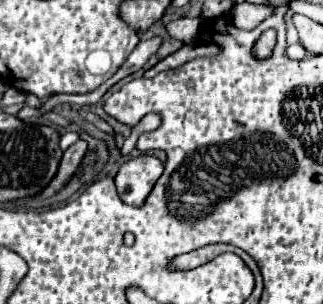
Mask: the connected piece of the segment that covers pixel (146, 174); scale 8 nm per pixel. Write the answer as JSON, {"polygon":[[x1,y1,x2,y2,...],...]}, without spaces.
{"polygon":[[140,154,124,162,116,174,116,188,126,204,142,204,164,172,164,162,150,154]]}

